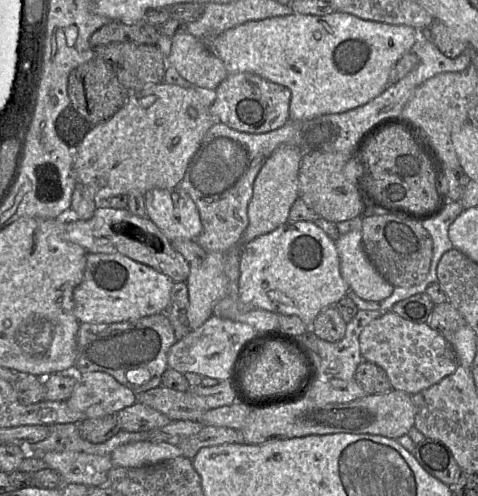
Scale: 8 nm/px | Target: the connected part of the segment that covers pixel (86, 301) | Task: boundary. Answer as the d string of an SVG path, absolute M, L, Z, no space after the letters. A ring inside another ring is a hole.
M88 253L82 281L74 289L74 314L79 323L134 321L164 313L171 305L173 281L122 254Z

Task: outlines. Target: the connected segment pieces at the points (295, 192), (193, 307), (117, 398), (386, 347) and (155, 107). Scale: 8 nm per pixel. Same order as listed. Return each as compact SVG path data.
M281 146L265 161L253 184L253 194L247 209L248 226L240 237L239 245L244 246L289 221L290 208L299 198L300 160L301 153L296 147Z
M207 252L204 260L189 263L190 272L186 280L189 304L185 312L190 330L202 326L212 316L214 306L227 293L225 255Z
M104 372L77 375L77 382L67 403L83 419L116 415L137 402L135 394Z
M392 311L372 320L359 336L361 356L381 367L393 389L414 395L455 372L458 356L452 344L426 323L414 323Z
M162 81L141 91L129 93L125 105L109 120L93 128L74 152L74 176L92 191L96 200L105 201L118 195L140 193L152 189L173 189L179 187L186 168L199 148L201 141L215 123L210 114L210 105L216 92L201 87L184 88Z

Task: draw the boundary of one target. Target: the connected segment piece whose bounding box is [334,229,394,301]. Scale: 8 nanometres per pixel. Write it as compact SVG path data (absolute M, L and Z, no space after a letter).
M361 229L342 234L334 242L341 276L352 292L368 301L380 301L392 294L394 286L378 273L363 249Z

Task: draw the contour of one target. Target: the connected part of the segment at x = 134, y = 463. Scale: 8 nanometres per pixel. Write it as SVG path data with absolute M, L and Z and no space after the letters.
M138 441L116 448L110 455L114 467L134 468L162 463L181 457L178 446L166 442Z

